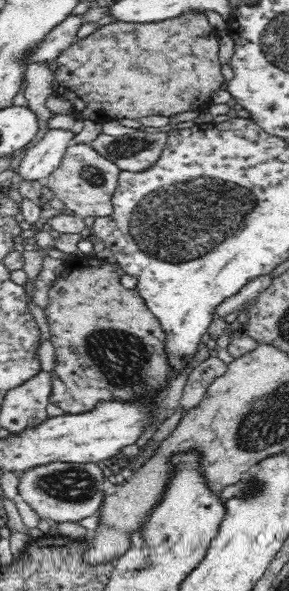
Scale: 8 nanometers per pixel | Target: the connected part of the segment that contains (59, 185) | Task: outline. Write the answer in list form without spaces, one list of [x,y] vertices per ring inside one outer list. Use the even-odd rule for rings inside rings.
[[[70,144],[65,151],[59,168],[56,168],[44,181],[59,199],[80,218],[103,217],[112,214],[112,195],[118,186],[120,168],[101,156],[89,144]]]

